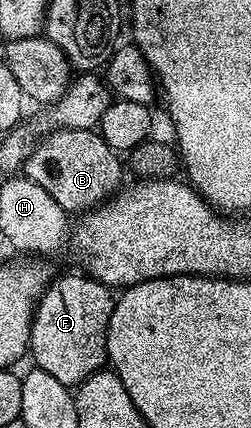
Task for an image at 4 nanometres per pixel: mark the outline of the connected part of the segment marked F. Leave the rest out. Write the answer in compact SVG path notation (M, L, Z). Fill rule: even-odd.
M81 273L56 278L41 293L32 315L30 358L34 366L48 372L64 386L75 388L108 362L108 325L114 294L96 278Z

